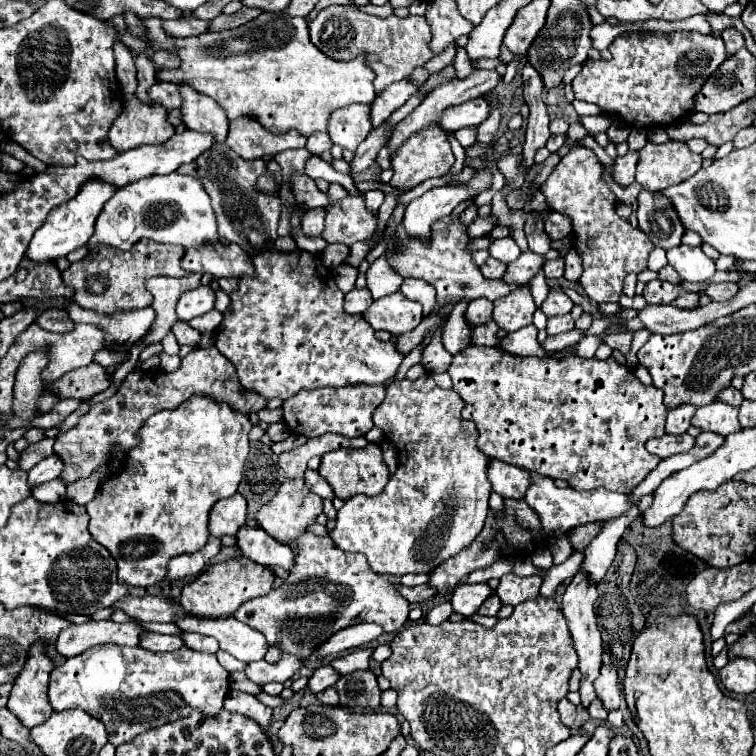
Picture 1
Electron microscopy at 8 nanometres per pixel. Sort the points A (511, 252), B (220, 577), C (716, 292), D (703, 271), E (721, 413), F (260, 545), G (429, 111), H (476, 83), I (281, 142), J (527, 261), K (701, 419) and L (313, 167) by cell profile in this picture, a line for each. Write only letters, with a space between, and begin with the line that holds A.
A
B
C
D
E K
F
G H
I
J
L

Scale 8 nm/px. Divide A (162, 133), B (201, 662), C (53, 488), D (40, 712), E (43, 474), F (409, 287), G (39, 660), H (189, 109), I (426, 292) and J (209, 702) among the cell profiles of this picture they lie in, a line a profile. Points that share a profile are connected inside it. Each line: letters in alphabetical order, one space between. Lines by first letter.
A
B J
C
D G
E
F I
H

